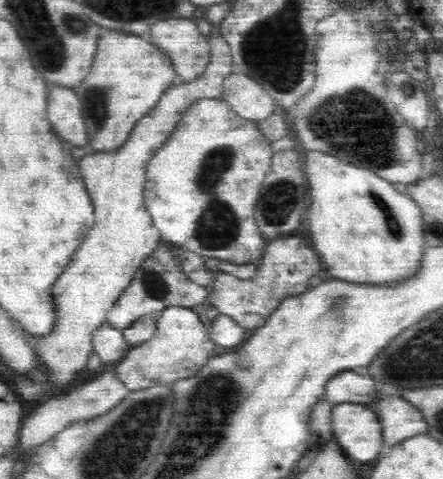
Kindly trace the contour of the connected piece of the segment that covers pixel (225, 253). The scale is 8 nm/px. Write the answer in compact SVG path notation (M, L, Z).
M223 96L217 98L203 98L193 103L183 114L183 117L176 123L176 127L173 129L168 141L164 143L163 149L157 152L155 157L151 159L144 175L145 181L143 181L142 187L143 208L145 208L145 211L149 214L149 218L151 218L155 228L159 230L161 239L173 242L177 246L185 248L187 251L206 256L207 258L213 257L233 263L243 263L247 261L247 259L258 261L267 238L257 225L254 211L262 181L270 170L272 151L272 140L261 131L257 121L241 117Z

